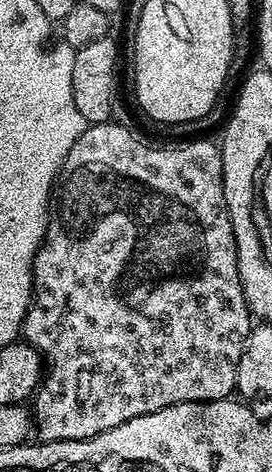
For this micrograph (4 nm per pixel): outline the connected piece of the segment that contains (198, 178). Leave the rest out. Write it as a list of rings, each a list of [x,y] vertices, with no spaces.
[[[117,120],[108,122],[95,122],[86,125],[85,130],[71,144],[71,152],[67,152],[67,160],[63,160],[61,171],[57,173],[57,181],[53,183],[51,195],[51,209],[49,222],[45,226],[45,239],[37,249],[37,255],[33,261],[33,303],[29,305],[29,311],[25,313],[25,325],[23,327],[24,341],[43,355],[43,377],[41,385],[37,387],[31,406],[35,411],[35,434],[43,442],[62,442],[63,440],[83,440],[96,434],[107,432],[111,428],[119,428],[127,420],[135,420],[135,416],[147,416],[151,412],[159,412],[168,406],[183,404],[184,402],[217,402],[221,398],[229,398],[237,388],[237,373],[239,372],[239,356],[243,356],[243,340],[247,340],[249,331],[255,325],[255,319],[249,312],[249,305],[243,292],[243,284],[239,278],[239,264],[237,263],[237,249],[235,248],[235,232],[231,228],[231,220],[227,212],[227,200],[223,192],[223,160],[221,159],[221,147],[216,141],[201,142],[205,140],[185,140],[180,144],[165,144],[169,146],[148,146],[140,142],[125,126],[120,126]]]

